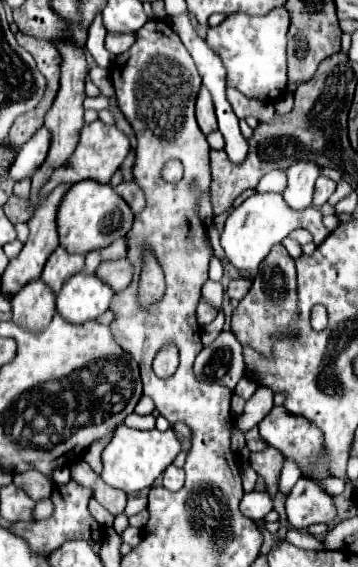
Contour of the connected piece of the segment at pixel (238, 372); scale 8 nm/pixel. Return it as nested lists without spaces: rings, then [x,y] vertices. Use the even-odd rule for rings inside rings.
[[[220,332],[218,338],[196,356],[194,376],[200,382],[218,382],[224,386],[234,386],[244,376],[242,374],[242,346],[238,338],[230,332]]]

